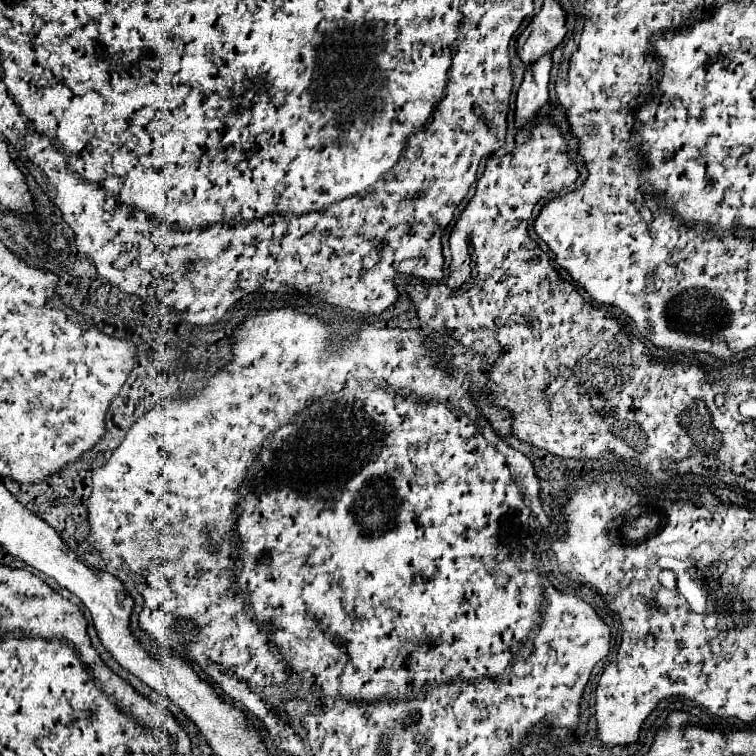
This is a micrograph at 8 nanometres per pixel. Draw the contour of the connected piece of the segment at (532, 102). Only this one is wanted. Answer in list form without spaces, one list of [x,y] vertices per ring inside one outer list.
[[[550,56],[540,58],[534,66],[530,66],[524,74],[524,82],[518,90],[516,98],[516,128],[524,128],[530,124],[540,108],[548,102],[548,80],[550,80]]]

